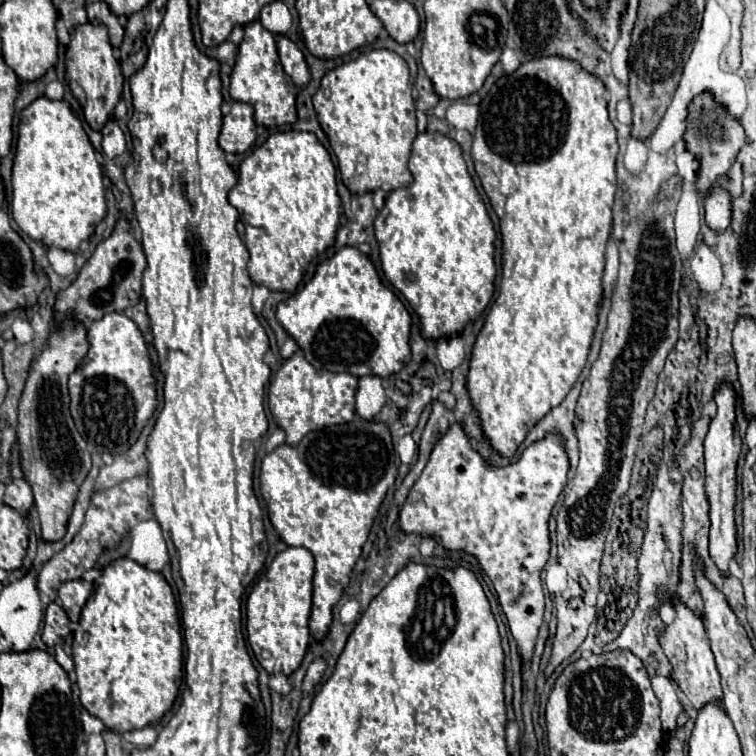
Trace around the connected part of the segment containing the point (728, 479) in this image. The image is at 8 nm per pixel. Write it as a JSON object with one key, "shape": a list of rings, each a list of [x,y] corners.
{"shape":[[[721,383],[713,397],[717,405],[717,415],[711,419],[709,433],[705,437],[705,467],[707,467],[707,497],[709,497],[709,517],[711,517],[711,535],[709,535],[709,549],[711,557],[717,563],[717,567],[729,575],[729,559],[733,559],[737,551],[737,539],[735,539],[735,467],[741,453],[741,437],[737,433],[737,421],[735,421],[735,401],[737,393],[731,383]]]}

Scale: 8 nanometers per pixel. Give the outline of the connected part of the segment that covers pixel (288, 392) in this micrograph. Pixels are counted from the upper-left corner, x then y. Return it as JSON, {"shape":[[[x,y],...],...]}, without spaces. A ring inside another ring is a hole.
{"shape":[[[297,349],[281,369],[277,371],[269,387],[269,409],[275,423],[287,433],[287,443],[297,445],[309,431],[317,431],[329,425],[339,425],[355,417],[355,391],[357,377],[351,373],[317,371]]]}

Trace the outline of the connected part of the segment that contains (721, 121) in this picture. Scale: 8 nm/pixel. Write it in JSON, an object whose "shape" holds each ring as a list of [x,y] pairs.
{"shape":[[[697,97],[693,105],[689,107],[689,121],[687,121],[687,131],[685,131],[685,141],[687,149],[693,151],[701,163],[699,167],[699,181],[697,181],[697,191],[707,191],[711,183],[729,171],[729,167],[735,161],[737,151],[745,143],[745,131],[739,121],[729,117],[723,109],[717,109],[709,97]]]}

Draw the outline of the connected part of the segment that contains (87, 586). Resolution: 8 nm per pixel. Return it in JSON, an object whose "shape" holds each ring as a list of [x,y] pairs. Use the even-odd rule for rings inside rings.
{"shape":[[[81,579],[67,581],[65,585],[61,585],[61,589],[59,589],[59,603],[61,603],[61,607],[67,613],[67,617],[73,623],[79,621],[81,609],[85,605],[85,601],[89,599],[89,593],[91,591],[93,591],[93,585],[91,583],[85,583]]]}

